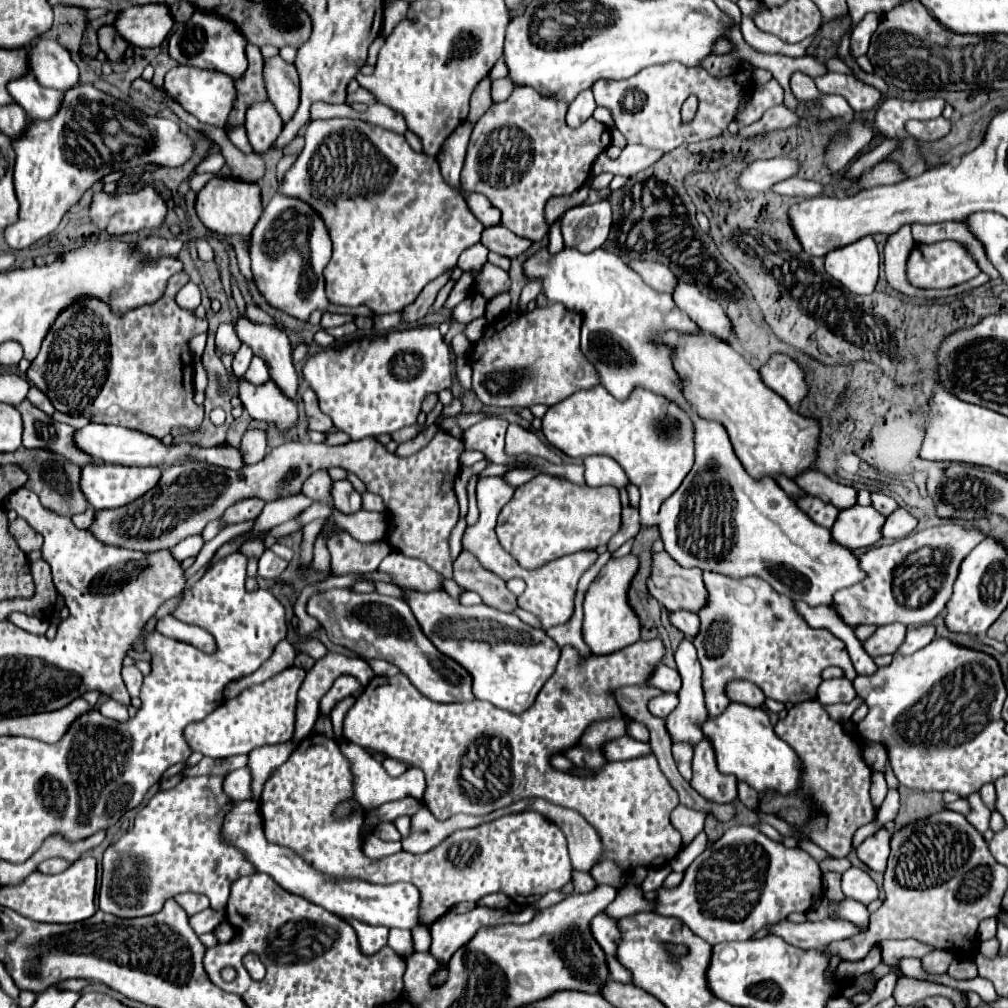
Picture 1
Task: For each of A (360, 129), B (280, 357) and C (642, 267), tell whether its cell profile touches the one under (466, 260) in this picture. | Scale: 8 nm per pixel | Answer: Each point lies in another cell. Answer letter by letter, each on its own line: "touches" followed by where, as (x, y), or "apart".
A: touches (465, 250)
B: apart
C: apart

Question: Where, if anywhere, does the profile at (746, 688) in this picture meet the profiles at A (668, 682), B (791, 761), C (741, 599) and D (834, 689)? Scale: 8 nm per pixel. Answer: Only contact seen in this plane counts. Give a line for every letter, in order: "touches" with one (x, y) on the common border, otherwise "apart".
A: apart
B: touches (746, 704)
C: touches (744, 680)
D: apart

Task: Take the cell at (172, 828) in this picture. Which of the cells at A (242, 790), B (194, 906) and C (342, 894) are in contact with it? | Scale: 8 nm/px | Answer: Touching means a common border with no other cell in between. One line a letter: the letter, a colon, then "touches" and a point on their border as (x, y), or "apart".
A: touches (225, 791)
B: touches (196, 892)
C: touches (231, 843)

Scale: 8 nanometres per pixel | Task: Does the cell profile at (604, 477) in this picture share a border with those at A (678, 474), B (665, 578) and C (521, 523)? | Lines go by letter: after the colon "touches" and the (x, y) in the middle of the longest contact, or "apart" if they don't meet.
A: touches (614, 460)
B: apart
C: touches (601, 486)

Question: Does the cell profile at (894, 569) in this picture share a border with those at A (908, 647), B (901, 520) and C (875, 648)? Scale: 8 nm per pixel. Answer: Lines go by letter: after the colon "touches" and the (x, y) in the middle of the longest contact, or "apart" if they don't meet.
A: touches (919, 625)
B: touches (901, 538)
C: touches (894, 622)

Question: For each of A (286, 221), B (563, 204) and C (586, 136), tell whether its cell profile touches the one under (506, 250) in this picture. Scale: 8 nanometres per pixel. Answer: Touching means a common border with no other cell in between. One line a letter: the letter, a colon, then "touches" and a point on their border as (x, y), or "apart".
A: apart
B: apart
C: touches (514, 233)

